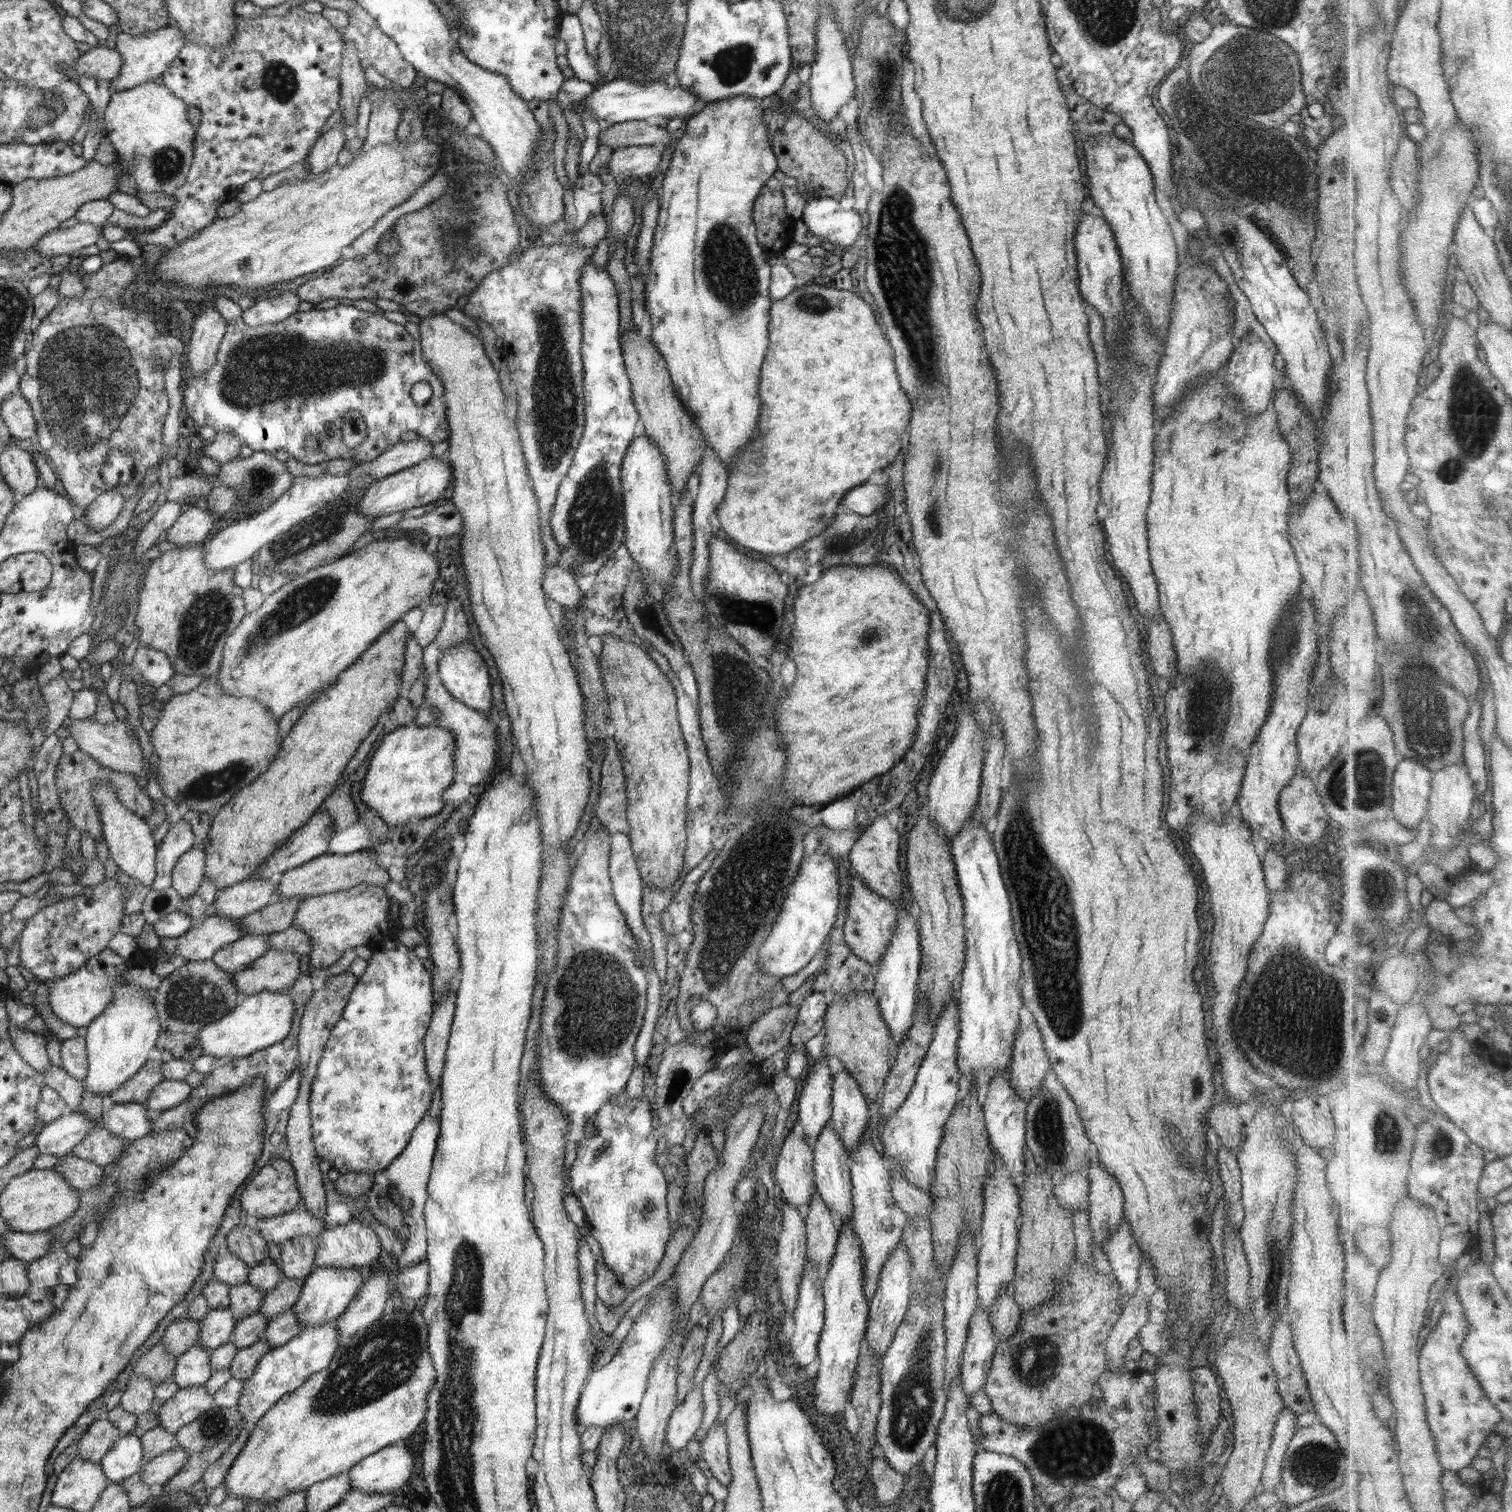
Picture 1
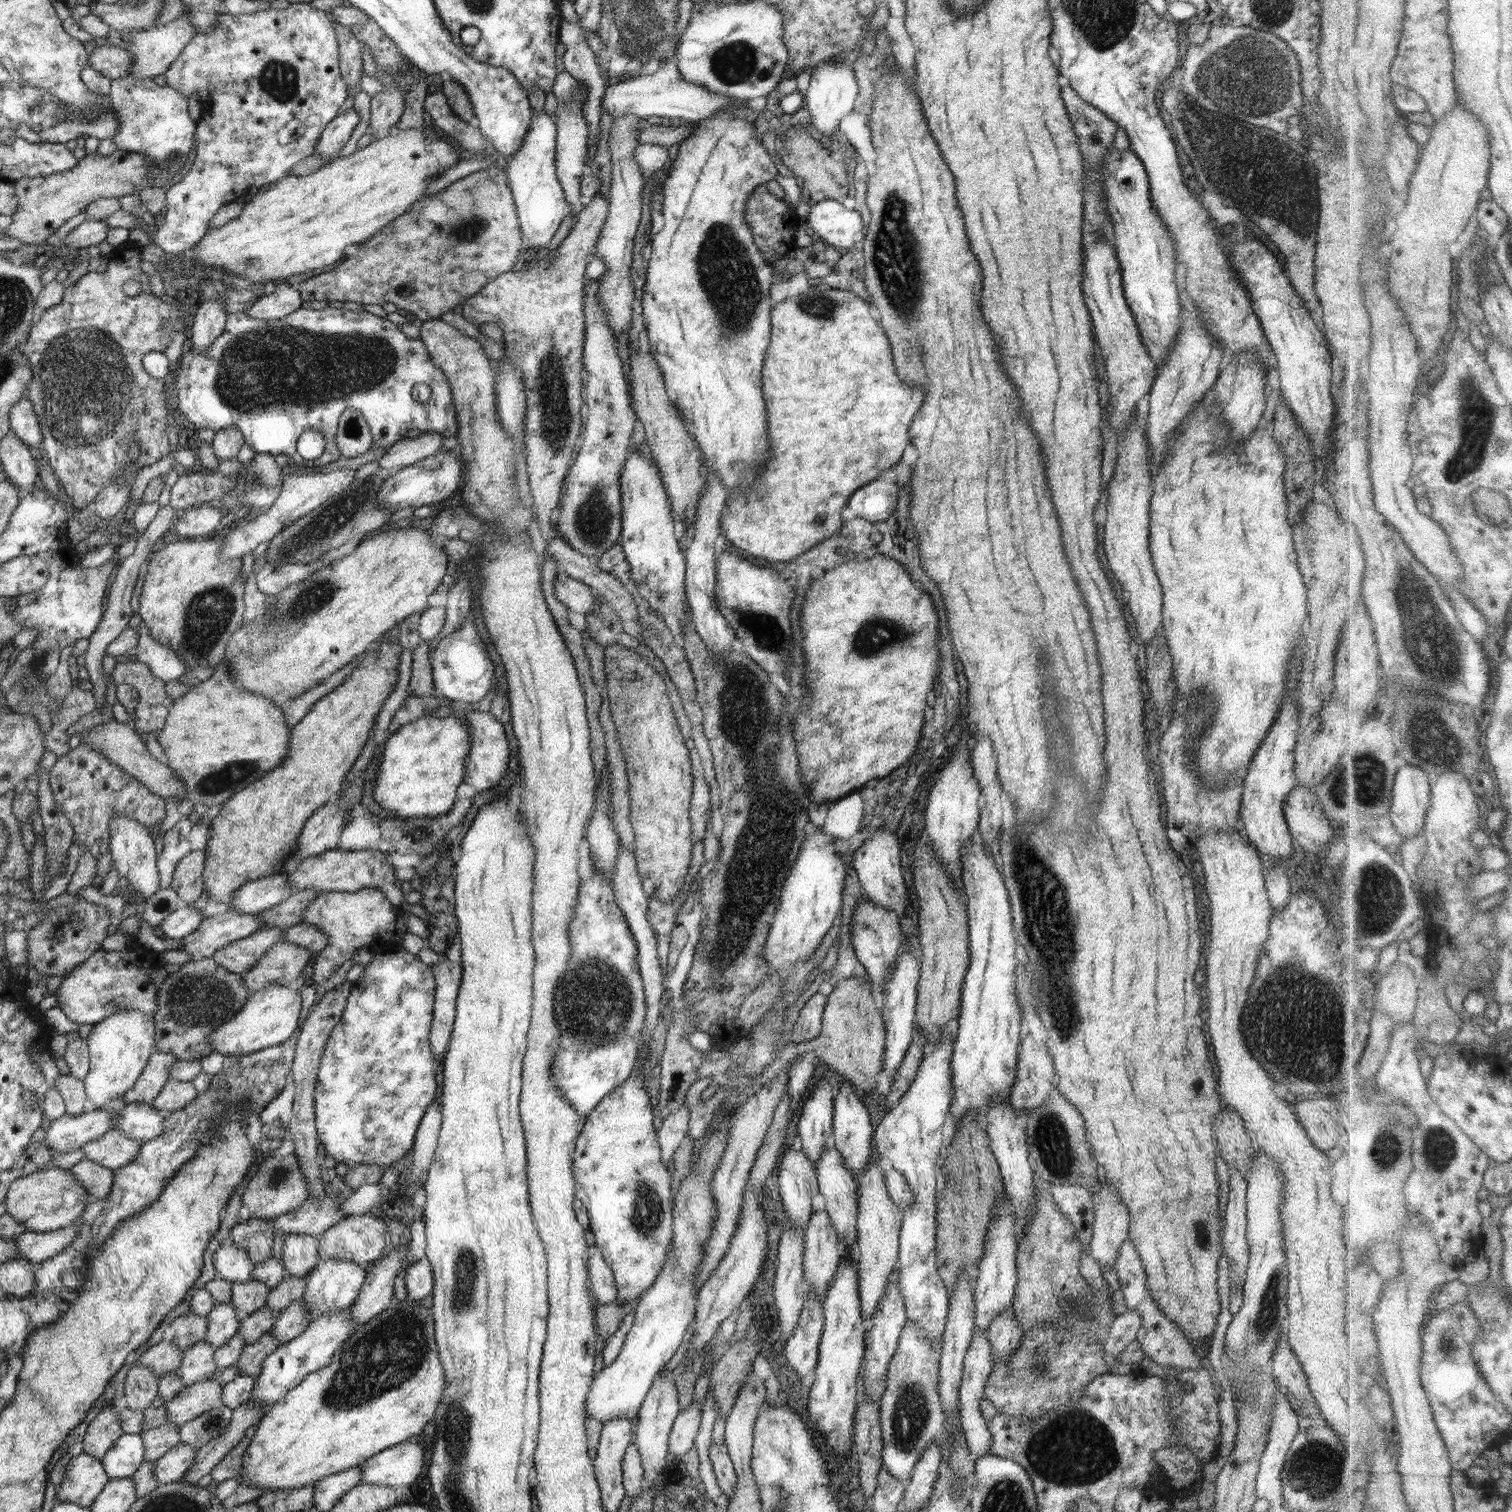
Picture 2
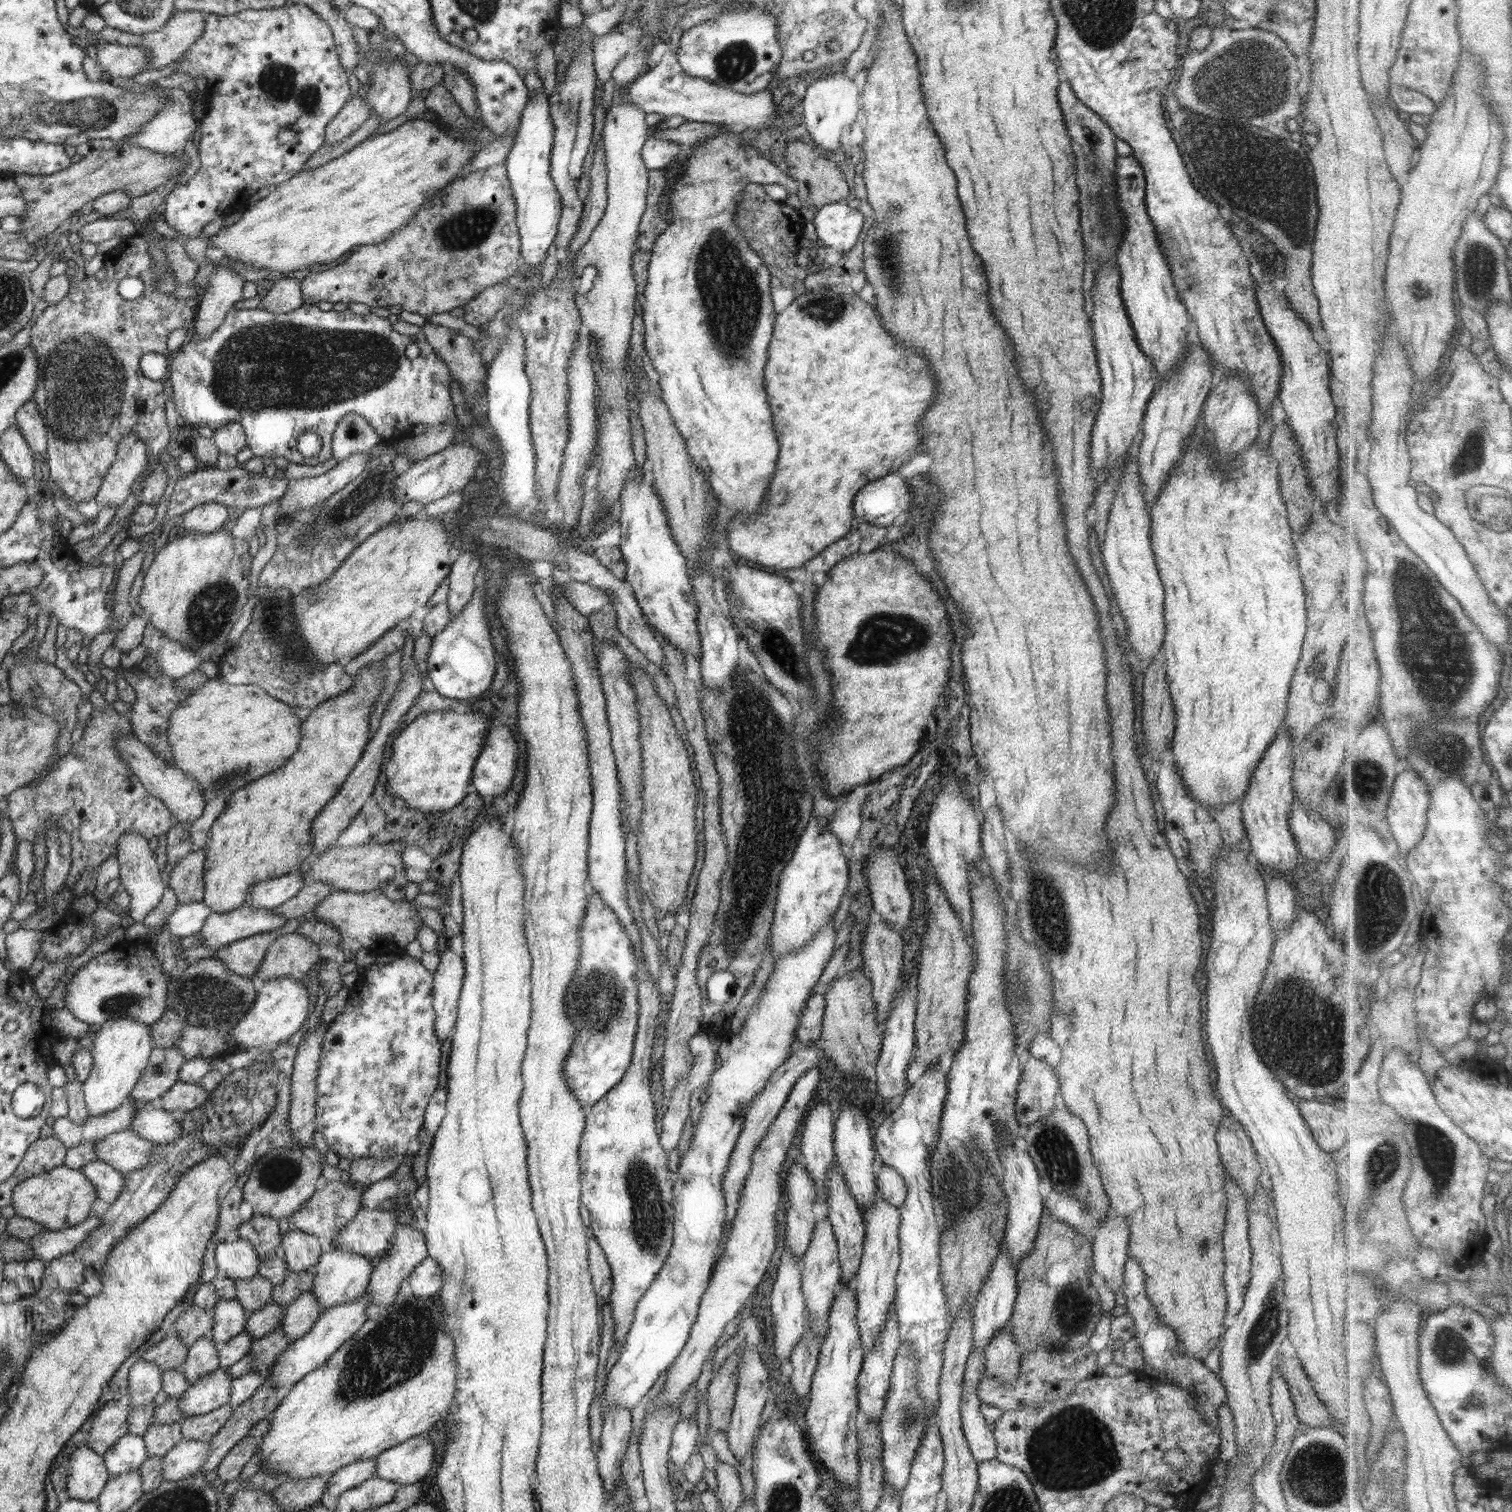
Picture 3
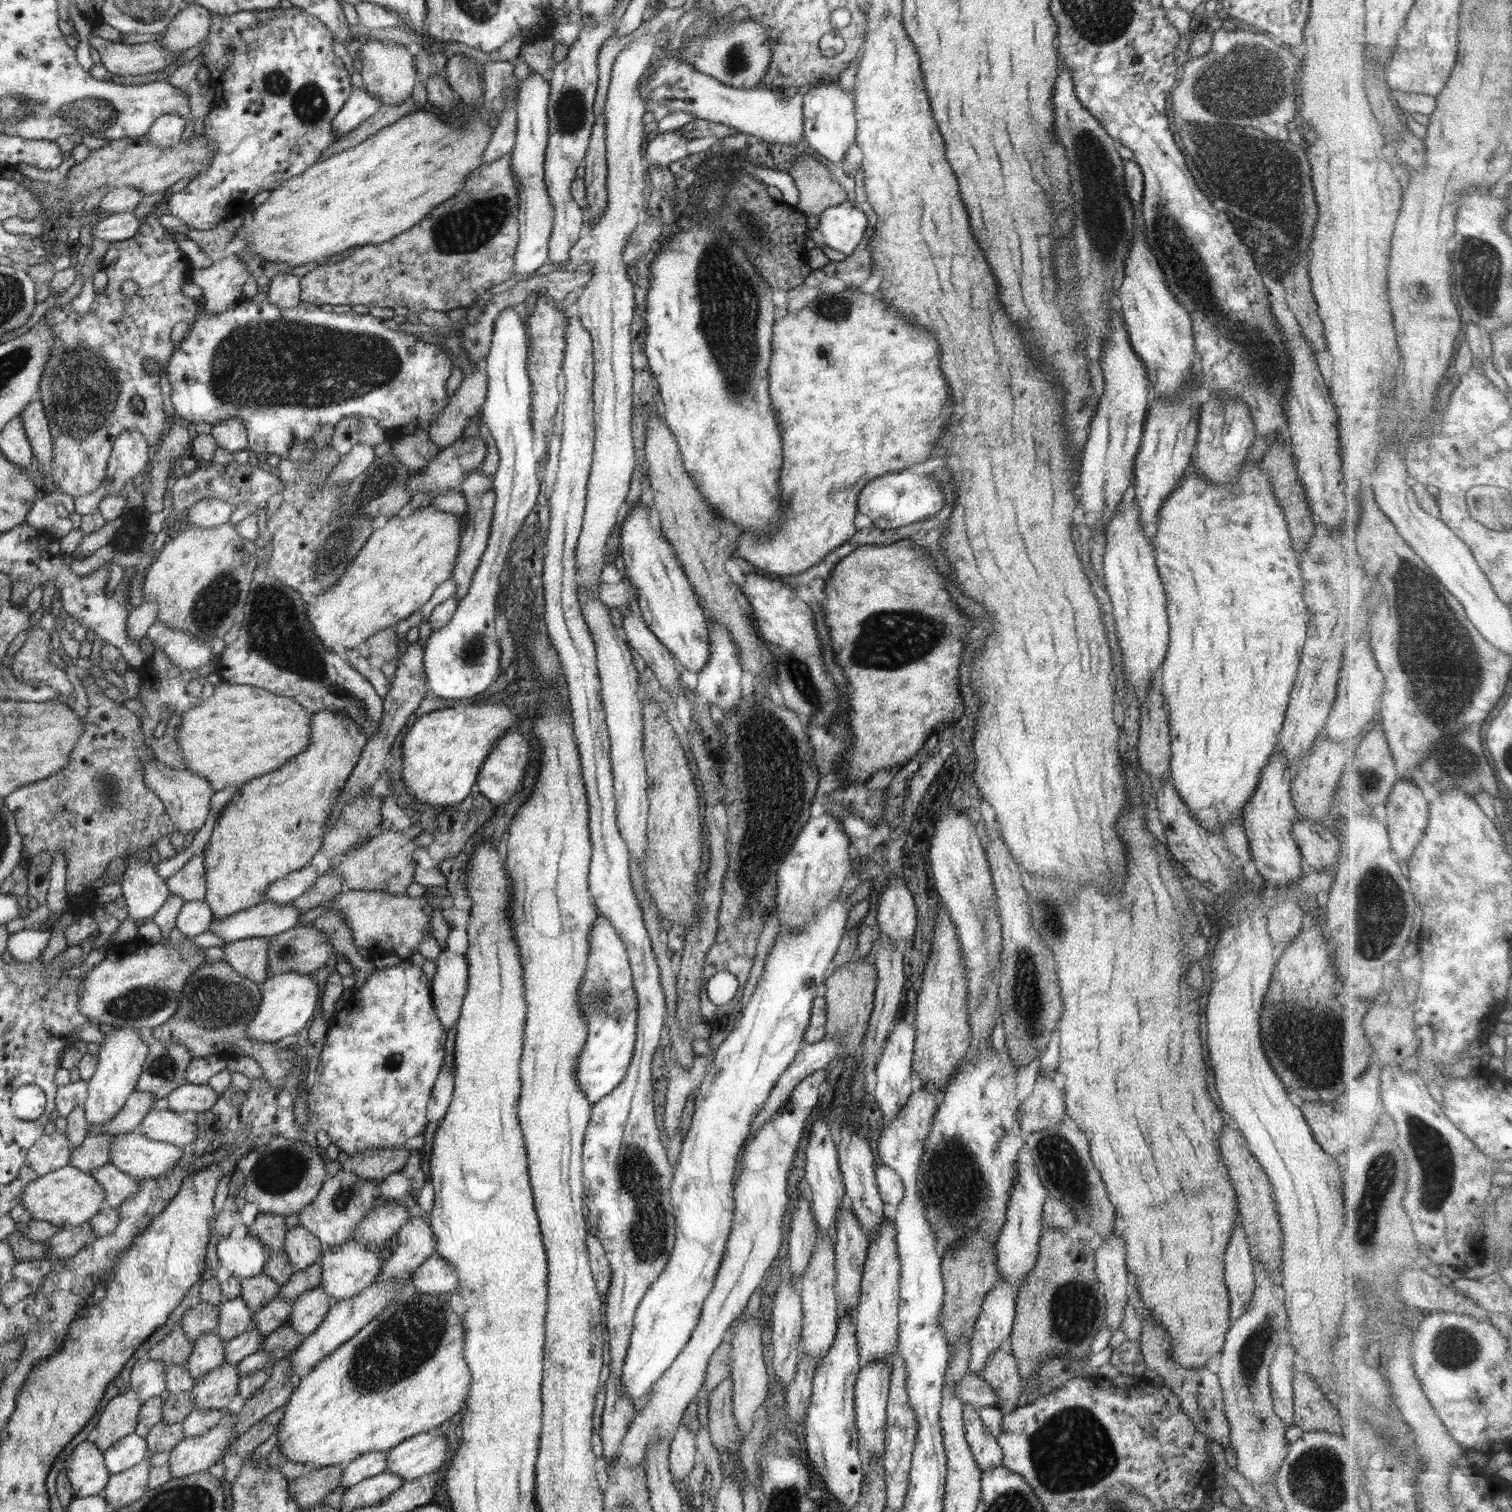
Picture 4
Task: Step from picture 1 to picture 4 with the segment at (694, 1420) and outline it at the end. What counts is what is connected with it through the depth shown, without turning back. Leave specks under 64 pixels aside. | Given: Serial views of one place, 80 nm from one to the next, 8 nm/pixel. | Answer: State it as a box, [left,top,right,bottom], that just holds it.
[669,1425,695,1480]

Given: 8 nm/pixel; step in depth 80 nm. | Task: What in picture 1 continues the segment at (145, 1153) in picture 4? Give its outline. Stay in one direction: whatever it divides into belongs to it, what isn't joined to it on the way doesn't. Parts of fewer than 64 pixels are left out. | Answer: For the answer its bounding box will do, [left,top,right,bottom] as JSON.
[71,1126,129,1167]

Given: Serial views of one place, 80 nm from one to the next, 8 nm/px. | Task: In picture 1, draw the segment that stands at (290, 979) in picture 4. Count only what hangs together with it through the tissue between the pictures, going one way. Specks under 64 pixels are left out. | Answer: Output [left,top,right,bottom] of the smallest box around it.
[198,992,296,1059]

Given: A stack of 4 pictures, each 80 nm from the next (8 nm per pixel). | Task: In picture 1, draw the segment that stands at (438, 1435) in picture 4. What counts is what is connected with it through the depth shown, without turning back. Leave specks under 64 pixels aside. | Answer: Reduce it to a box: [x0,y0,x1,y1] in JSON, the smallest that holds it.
[348,1444,414,1494]

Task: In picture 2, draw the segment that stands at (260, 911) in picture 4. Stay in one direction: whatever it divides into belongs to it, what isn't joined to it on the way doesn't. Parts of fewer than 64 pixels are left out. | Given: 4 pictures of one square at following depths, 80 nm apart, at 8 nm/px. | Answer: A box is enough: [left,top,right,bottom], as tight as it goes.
[179,909,264,961]

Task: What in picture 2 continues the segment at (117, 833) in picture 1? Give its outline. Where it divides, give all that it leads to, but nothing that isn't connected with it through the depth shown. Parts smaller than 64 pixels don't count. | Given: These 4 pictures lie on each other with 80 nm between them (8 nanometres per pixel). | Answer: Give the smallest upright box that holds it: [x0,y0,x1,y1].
[109,815,161,923]

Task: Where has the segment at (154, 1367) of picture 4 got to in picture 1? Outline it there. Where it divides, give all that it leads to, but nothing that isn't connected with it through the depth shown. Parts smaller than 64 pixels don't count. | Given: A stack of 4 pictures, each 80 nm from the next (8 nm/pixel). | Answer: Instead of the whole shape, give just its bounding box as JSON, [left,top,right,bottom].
[119,1373,155,1416]

